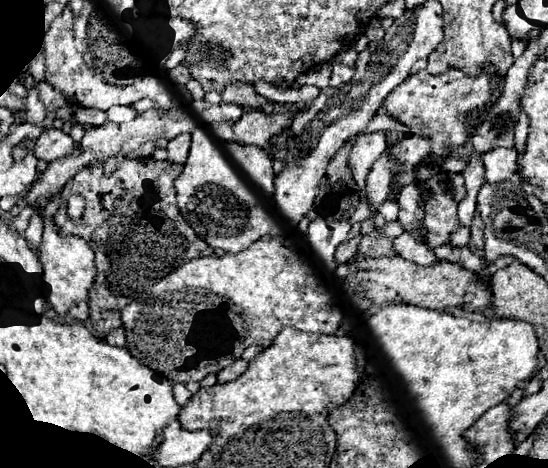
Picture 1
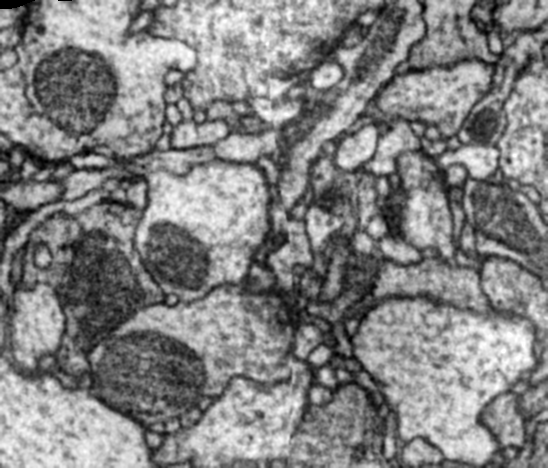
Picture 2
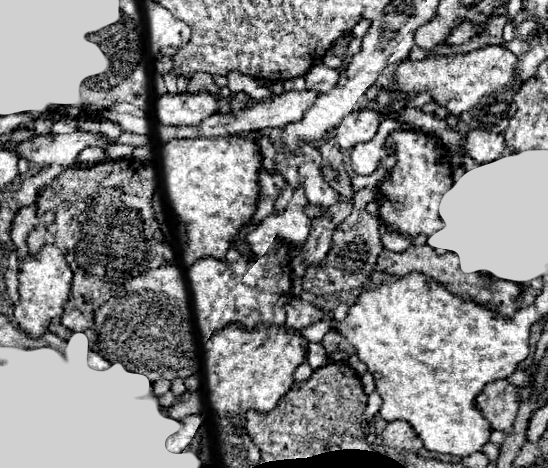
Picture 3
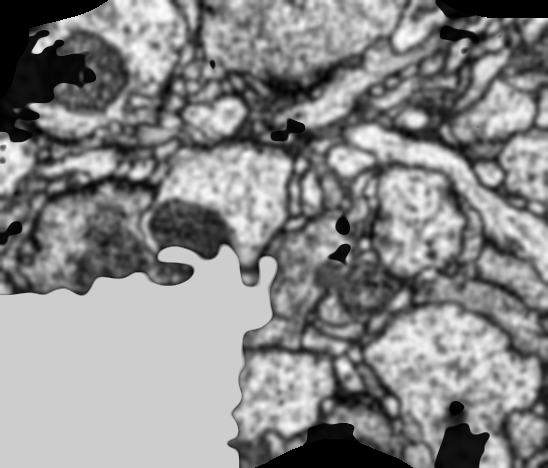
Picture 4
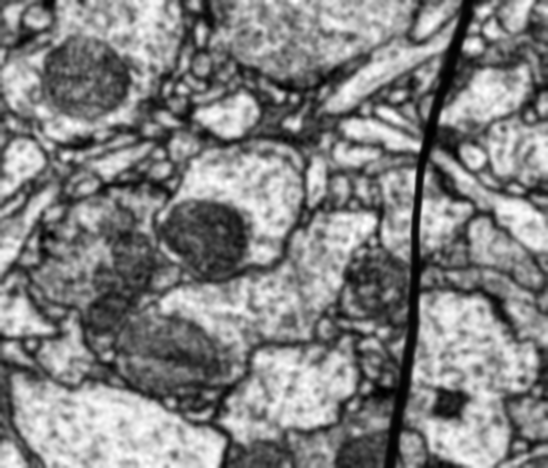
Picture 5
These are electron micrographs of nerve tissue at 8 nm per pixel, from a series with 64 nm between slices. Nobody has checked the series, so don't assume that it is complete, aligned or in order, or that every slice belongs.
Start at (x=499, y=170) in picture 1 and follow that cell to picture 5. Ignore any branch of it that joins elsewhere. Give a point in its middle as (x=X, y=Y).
(x=476, y=159)

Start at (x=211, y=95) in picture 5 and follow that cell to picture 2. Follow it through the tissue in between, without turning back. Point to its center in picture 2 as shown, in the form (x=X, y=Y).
(x=220, y=111)

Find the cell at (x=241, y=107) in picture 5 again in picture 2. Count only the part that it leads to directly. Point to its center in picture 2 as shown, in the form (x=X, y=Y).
(x=187, y=135)

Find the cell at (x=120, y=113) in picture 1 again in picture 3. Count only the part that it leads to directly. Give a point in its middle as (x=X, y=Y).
(x=181, y=201)

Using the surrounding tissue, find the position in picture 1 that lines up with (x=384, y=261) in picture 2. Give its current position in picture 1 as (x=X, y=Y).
(x=392, y=264)

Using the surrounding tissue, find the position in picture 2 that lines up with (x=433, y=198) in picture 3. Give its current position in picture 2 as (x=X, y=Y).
(x=434, y=213)

